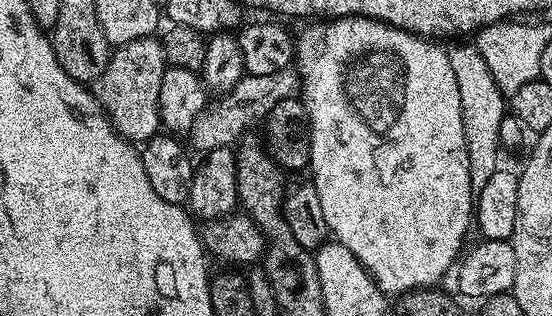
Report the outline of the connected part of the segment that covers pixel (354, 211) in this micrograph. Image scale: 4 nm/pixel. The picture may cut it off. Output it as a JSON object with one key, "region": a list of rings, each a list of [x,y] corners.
{"region":[[[330,18],[317,20],[295,38],[295,69],[299,75],[299,98],[305,105],[307,137],[309,143],[308,173],[315,192],[319,192],[319,204],[323,208],[323,220],[327,220],[330,235],[349,248],[368,270],[380,292],[386,296],[400,296],[411,290],[433,288],[445,273],[454,269],[465,233],[471,230],[475,218],[475,191],[471,188],[471,172],[468,168],[467,140],[464,136],[463,116],[460,110],[459,87],[444,45],[412,34],[406,30],[381,22],[377,18]]]}

